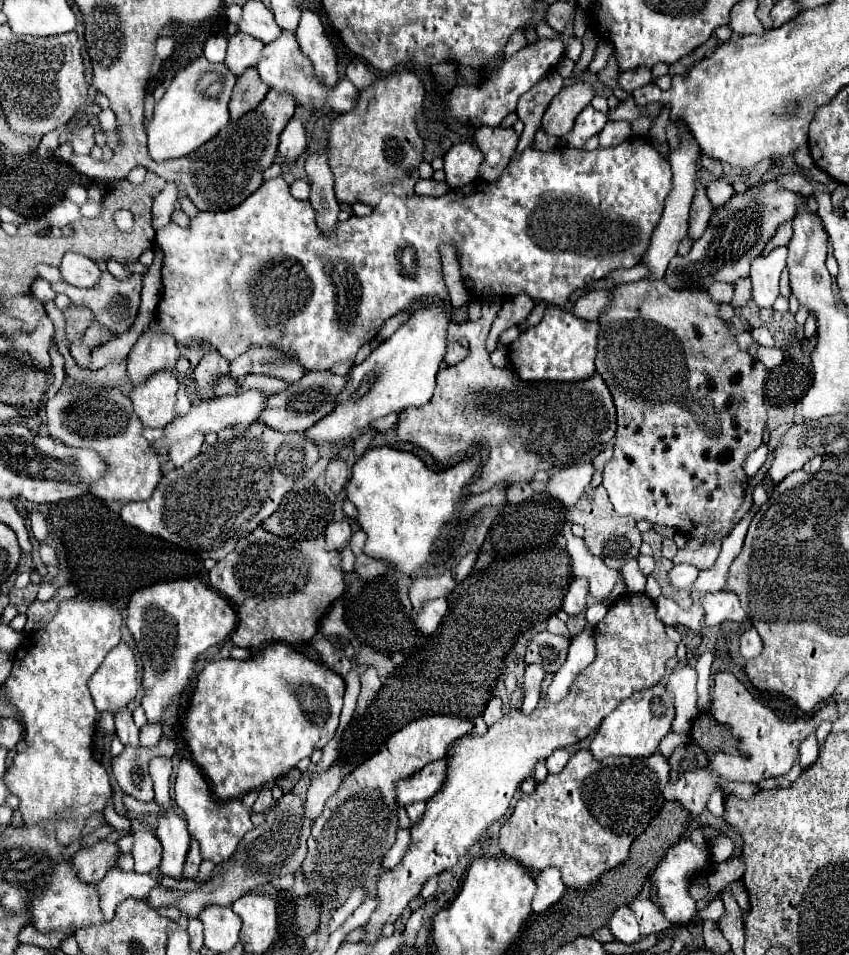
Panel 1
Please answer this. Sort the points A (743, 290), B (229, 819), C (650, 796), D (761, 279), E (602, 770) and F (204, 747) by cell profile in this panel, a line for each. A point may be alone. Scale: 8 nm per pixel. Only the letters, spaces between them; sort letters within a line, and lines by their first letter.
A
B
C E
D
F

